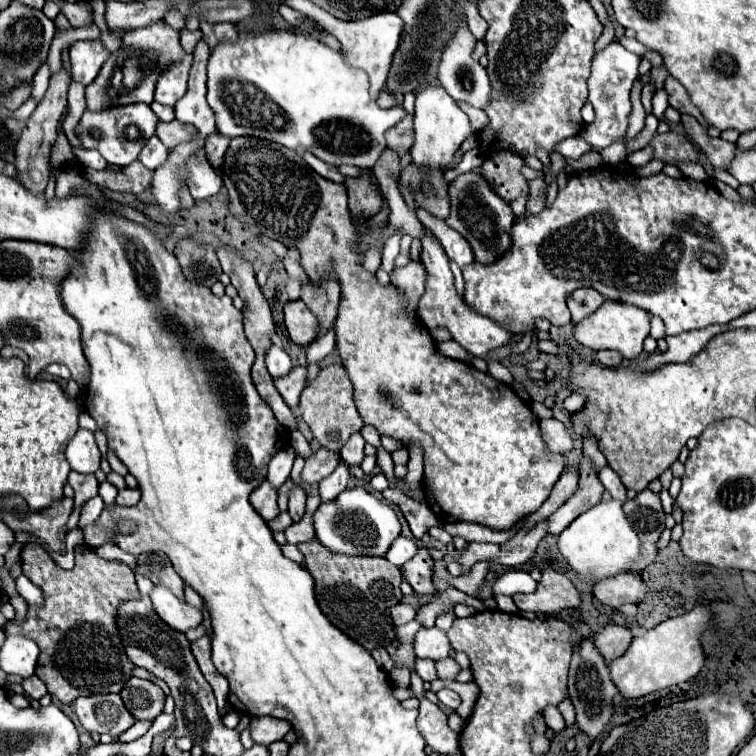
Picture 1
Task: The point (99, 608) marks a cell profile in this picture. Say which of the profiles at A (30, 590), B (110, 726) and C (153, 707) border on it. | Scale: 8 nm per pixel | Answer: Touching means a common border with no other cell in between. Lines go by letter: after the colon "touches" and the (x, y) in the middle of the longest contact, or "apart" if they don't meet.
A: touches (36, 587)
B: touches (94, 694)
C: touches (124, 684)

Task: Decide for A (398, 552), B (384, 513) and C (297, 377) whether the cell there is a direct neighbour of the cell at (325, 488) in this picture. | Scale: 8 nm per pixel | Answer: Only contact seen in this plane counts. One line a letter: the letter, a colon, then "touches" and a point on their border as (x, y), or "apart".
A: apart
B: touches (336, 496)
C: apart

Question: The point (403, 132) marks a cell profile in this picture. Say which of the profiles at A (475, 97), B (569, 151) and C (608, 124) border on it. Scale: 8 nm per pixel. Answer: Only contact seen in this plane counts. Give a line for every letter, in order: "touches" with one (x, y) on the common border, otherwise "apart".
A: apart
B: apart
C: apart

